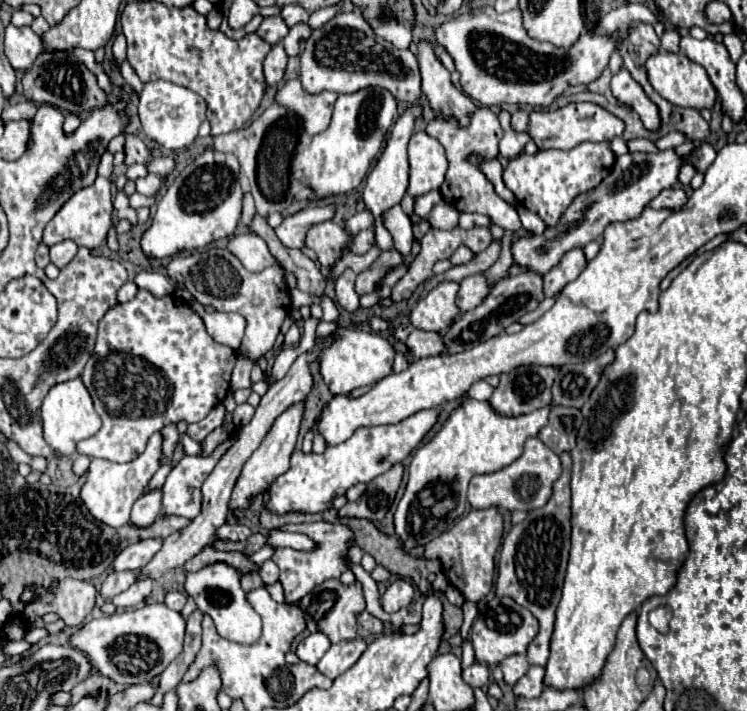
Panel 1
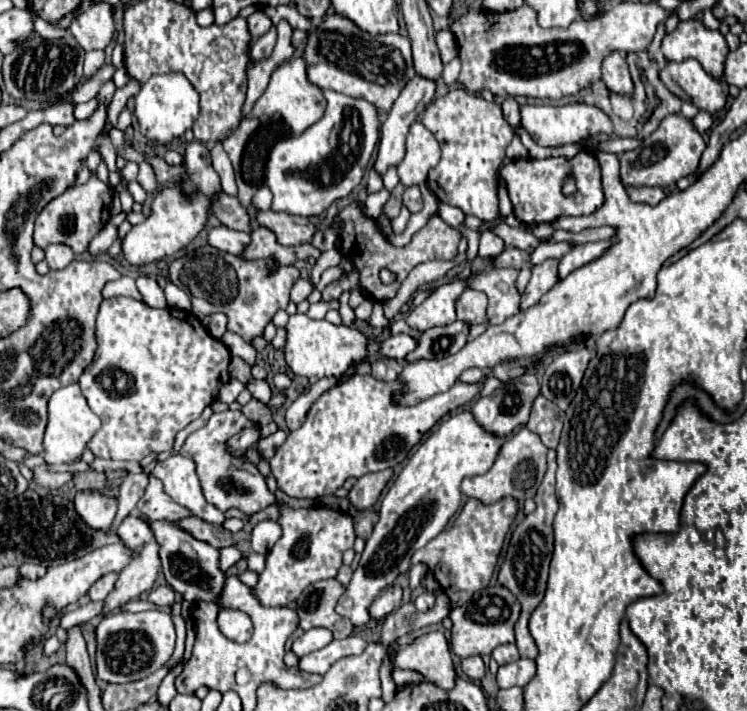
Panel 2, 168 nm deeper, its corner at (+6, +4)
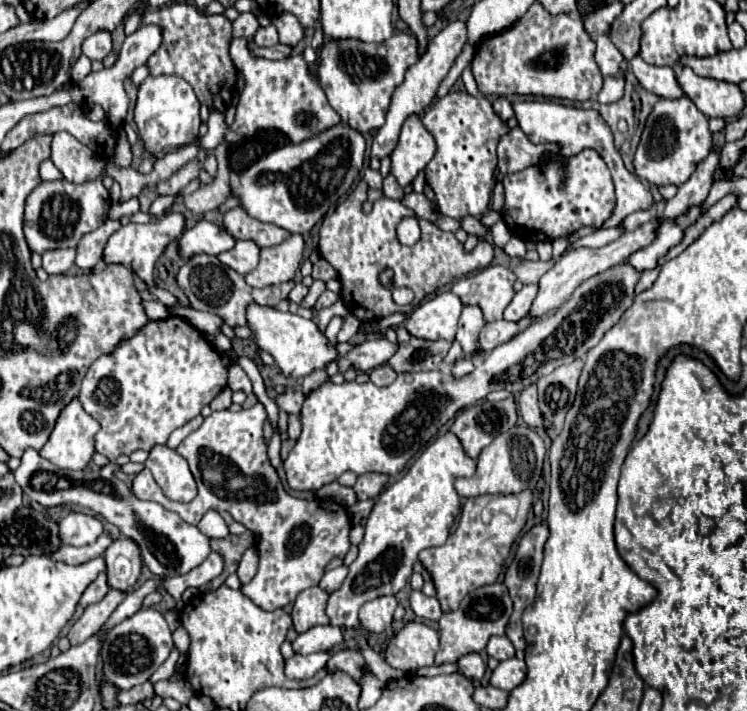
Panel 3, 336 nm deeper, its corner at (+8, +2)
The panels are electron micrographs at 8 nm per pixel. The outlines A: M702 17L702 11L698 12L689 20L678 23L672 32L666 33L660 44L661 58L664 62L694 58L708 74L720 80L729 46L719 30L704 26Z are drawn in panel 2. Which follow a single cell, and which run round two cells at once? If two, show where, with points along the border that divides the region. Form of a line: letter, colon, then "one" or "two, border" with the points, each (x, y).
A: one

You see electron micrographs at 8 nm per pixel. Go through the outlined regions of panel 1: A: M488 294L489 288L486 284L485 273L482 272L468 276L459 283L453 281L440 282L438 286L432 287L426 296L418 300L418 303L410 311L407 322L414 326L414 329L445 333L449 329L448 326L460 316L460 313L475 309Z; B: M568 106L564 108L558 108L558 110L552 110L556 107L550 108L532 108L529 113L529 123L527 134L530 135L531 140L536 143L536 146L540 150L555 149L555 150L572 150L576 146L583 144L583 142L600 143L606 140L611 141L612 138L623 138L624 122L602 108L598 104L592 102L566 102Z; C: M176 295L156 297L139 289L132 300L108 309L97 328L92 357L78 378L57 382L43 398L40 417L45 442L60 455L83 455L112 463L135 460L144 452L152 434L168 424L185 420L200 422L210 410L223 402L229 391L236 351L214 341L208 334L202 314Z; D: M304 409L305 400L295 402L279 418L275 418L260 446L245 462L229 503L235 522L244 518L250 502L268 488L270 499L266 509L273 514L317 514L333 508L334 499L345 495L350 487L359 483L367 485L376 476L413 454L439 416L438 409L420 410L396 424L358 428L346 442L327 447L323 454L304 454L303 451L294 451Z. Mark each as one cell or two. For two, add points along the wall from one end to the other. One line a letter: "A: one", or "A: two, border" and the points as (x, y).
A: two, border (459, 283), (454, 300), (461, 312)
B: one
C: two, border (79, 377), (91, 398), (101, 425), (95, 433), (85, 437), (75, 446), (76, 454)
D: two, border (293, 450), (287, 469), (269, 487)

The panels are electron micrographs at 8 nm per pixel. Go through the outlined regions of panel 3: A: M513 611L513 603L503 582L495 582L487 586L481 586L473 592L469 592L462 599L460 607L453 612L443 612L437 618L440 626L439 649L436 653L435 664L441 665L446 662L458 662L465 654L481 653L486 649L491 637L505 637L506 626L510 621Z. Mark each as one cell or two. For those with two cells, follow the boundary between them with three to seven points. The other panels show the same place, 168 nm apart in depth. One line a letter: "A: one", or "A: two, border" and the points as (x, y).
A: one

